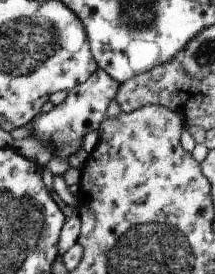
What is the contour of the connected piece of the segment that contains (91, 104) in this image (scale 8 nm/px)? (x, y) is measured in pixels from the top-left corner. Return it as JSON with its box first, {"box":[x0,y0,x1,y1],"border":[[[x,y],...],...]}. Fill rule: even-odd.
{"box":[32,69,118,161],"border":[[[104,69],[97,70],[84,84],[67,91],[65,99],[49,112],[41,112],[32,123],[32,136],[52,149],[52,155],[67,161],[83,147],[83,137],[91,131],[99,131],[107,118],[107,107],[115,97],[118,83]]]}

